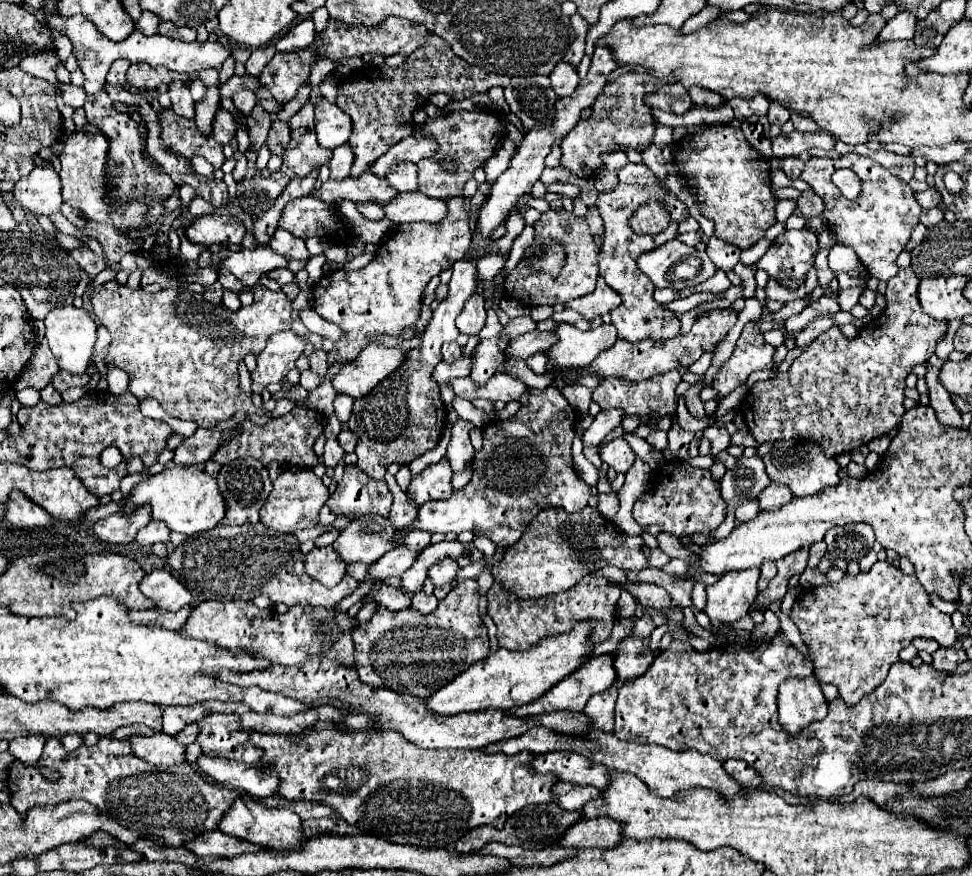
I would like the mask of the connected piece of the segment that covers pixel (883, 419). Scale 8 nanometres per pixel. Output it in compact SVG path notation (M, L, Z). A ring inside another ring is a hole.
M912 268L900 270L894 278L887 281L885 296L888 300L890 312L884 312L872 324L864 326L858 334L858 338L848 340L840 334L838 326L834 330L828 330L818 340L814 340L790 366L788 372L778 372L776 378L766 382L756 382L740 410L746 412L746 424L754 438L764 442L776 442L780 438L800 436L816 440L820 446L826 446L830 454L840 456L848 454L854 448L860 448L862 444L868 444L874 438L880 438L888 434L892 428L898 426L902 420L902 414L906 412L904 402L904 380L910 374L912 366L928 362L930 356L936 352L938 340L944 338L948 332L948 322L936 320L930 314L926 314L918 300L918 286L920 278L914 274Z

